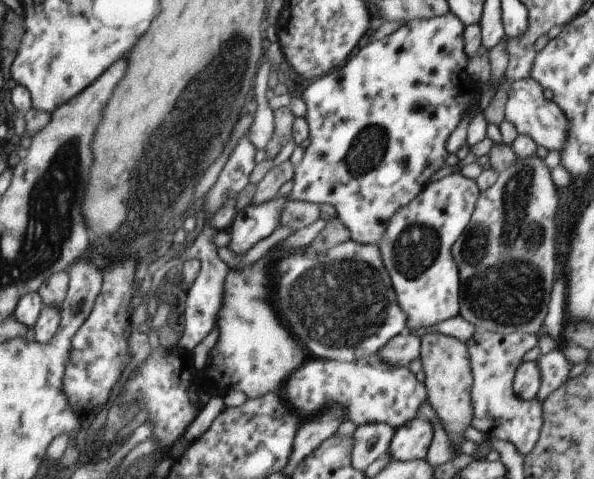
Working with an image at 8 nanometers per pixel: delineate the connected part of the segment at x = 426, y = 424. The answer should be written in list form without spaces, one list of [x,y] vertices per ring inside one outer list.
[[[419,416],[418,419],[395,429],[388,452],[392,459],[398,461],[425,459],[433,440],[433,433],[430,416]]]

